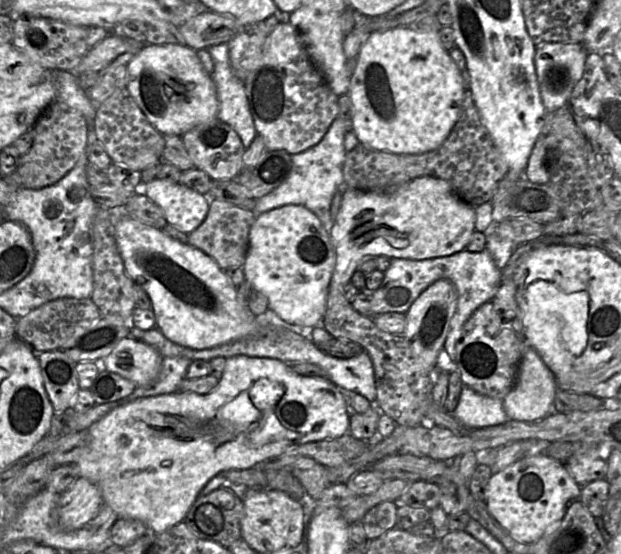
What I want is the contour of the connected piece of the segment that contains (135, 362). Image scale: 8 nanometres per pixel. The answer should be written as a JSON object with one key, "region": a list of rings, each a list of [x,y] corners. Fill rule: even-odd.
{"region":[[[126,337],[101,359],[100,371],[117,373],[137,387],[147,386],[156,379],[162,360],[162,356],[152,346],[133,337]]]}

